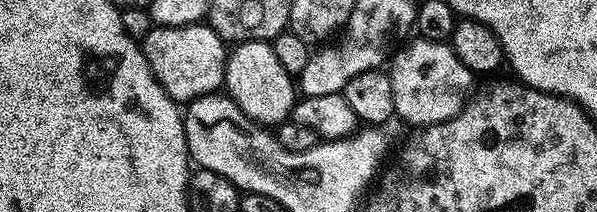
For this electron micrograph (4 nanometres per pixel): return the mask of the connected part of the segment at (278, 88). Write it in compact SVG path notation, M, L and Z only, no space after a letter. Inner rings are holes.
M247 41L234 44L225 58L224 92L233 100L241 113L252 121L266 127L276 127L290 120L295 104L295 81L290 73L283 71L268 41Z

